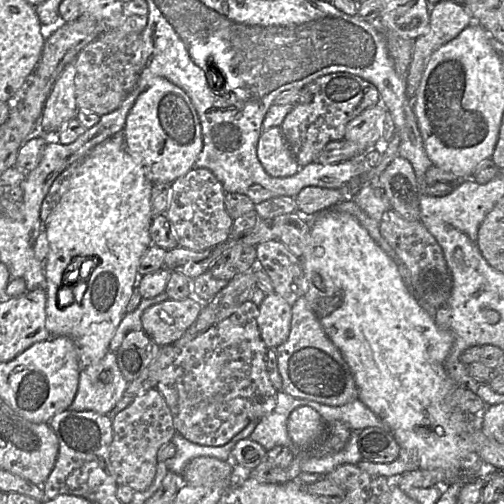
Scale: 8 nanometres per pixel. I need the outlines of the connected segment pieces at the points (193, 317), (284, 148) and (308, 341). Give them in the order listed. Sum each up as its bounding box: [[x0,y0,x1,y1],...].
[[142,298,203,347],[257,127,301,177],[276,297,358,406]]

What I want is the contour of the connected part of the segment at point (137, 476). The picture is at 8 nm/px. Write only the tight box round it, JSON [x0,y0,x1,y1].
[109,389,176,492]

